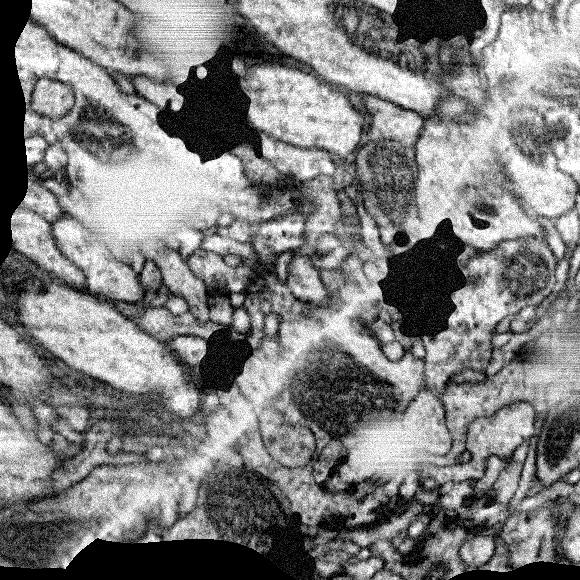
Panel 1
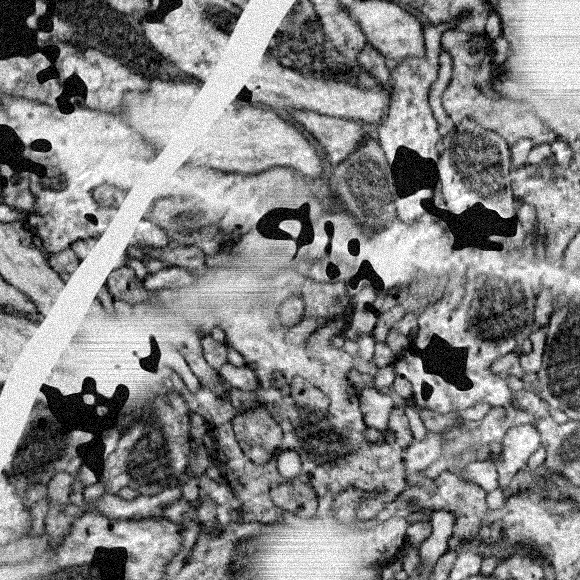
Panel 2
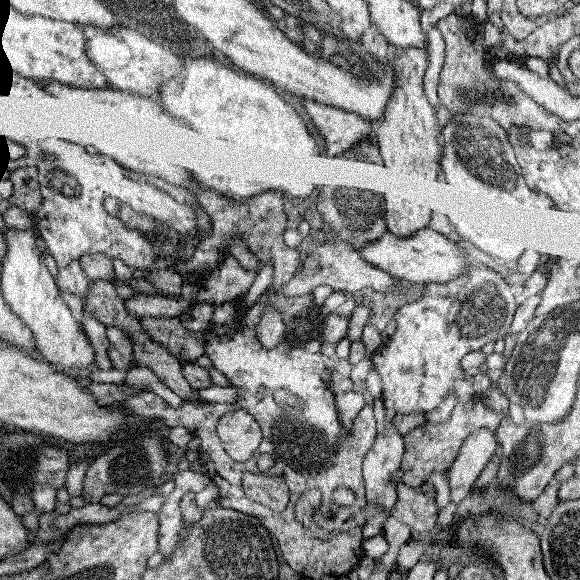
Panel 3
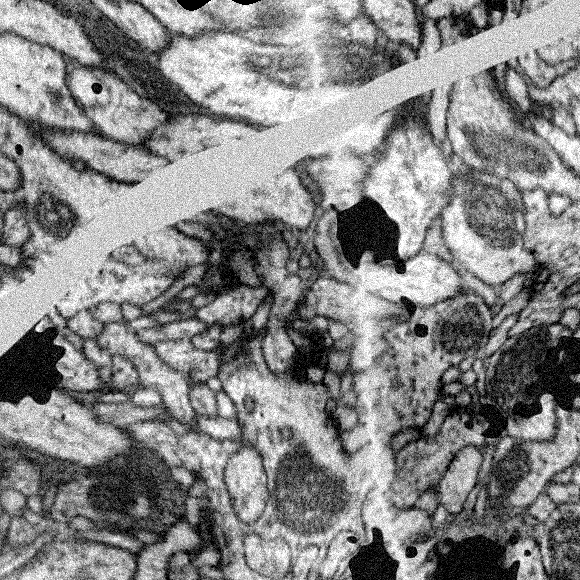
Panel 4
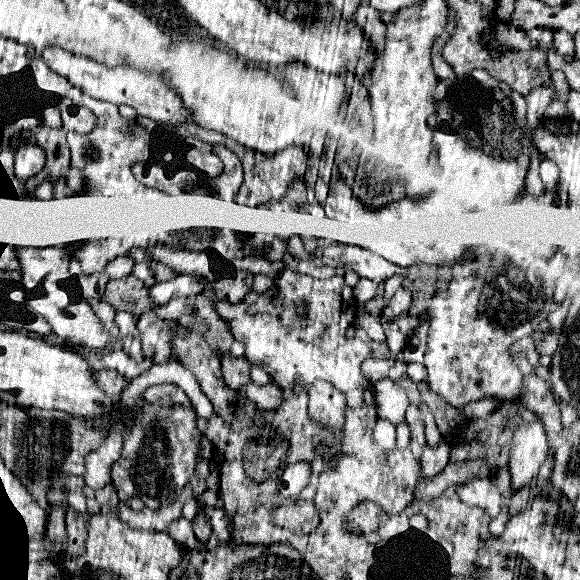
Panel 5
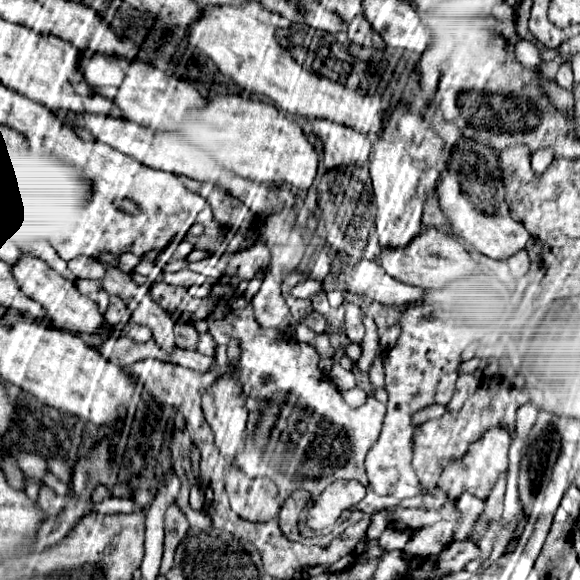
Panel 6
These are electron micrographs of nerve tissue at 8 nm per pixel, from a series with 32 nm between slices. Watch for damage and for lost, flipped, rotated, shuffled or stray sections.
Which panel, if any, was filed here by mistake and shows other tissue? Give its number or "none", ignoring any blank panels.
none

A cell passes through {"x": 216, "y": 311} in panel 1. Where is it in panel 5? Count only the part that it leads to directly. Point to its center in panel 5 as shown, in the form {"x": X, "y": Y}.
{"x": 237, "y": 372}

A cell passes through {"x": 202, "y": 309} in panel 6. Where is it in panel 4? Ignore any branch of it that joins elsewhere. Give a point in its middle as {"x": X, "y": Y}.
{"x": 197, "y": 366}

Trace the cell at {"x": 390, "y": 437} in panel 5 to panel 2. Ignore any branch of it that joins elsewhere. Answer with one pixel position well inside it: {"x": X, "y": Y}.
{"x": 374, "y": 436}

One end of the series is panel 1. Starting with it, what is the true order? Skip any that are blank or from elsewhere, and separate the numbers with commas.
1, 6, 4, 3, 2, 5

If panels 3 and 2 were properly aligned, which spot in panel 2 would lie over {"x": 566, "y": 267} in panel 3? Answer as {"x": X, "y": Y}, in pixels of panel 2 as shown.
{"x": 554, "y": 253}

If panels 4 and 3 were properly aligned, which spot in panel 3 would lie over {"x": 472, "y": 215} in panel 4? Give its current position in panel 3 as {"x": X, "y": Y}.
{"x": 468, "y": 160}

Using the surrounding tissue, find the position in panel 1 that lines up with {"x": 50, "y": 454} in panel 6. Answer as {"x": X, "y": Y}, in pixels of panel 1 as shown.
{"x": 70, "y": 410}

